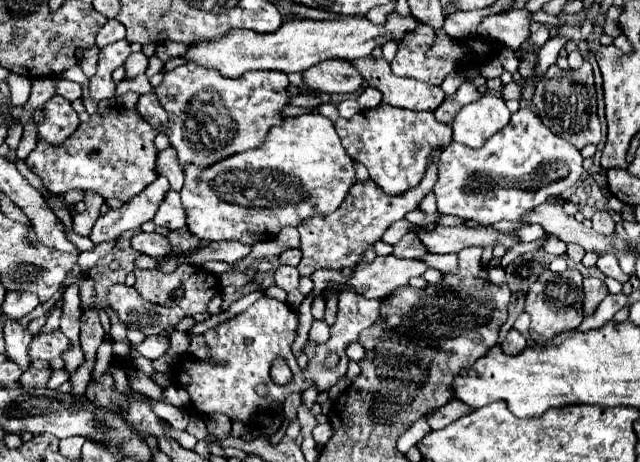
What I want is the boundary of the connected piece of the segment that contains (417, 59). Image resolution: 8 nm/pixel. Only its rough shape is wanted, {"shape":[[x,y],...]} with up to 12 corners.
{"shape":[[422,22],[400,40],[394,74],[440,86],[458,64],[426,58],[436,32]]}

